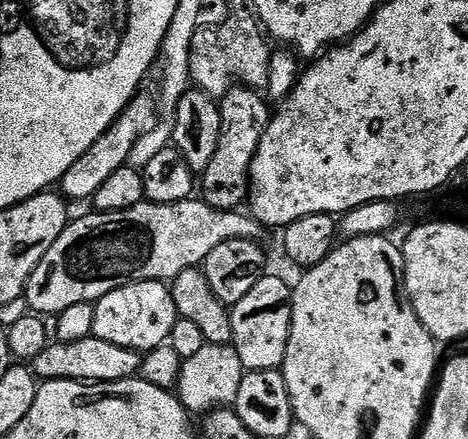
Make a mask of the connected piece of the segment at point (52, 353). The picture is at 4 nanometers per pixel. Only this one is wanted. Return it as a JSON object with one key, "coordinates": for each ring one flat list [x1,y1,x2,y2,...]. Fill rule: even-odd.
{"coordinates":[[91,334,76,342,51,342,33,358,32,371,39,381,81,380,96,384,115,384,117,380,135,379,142,371,143,353,125,344,104,342]]}

